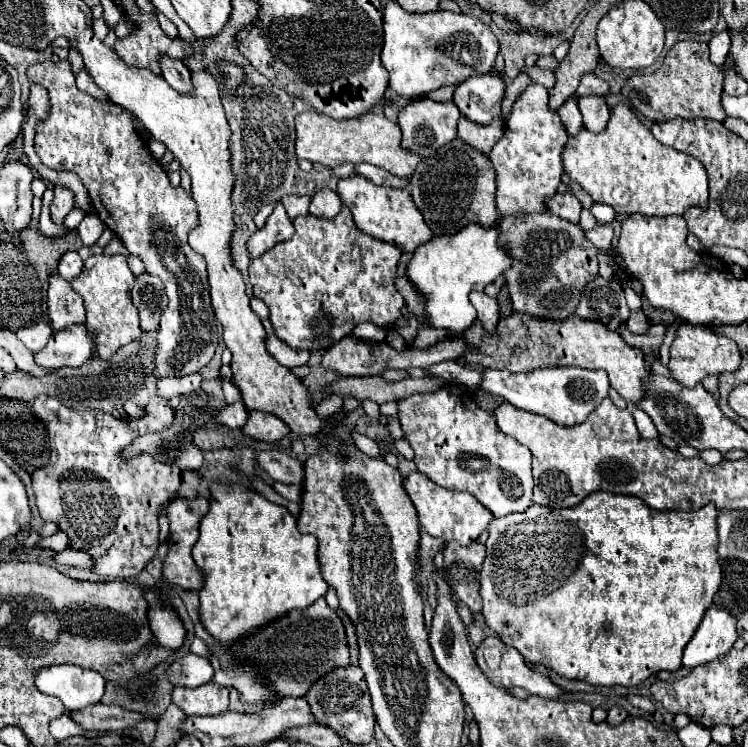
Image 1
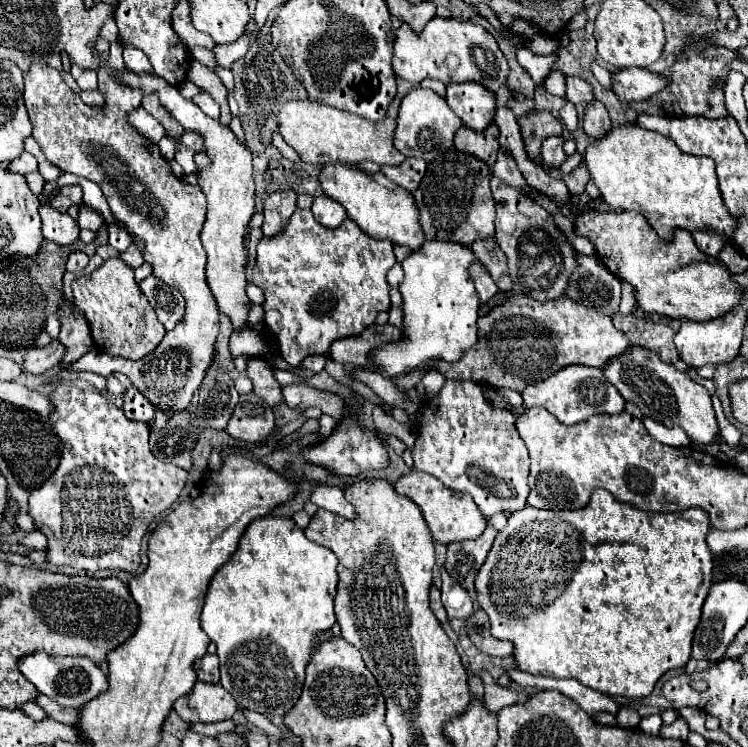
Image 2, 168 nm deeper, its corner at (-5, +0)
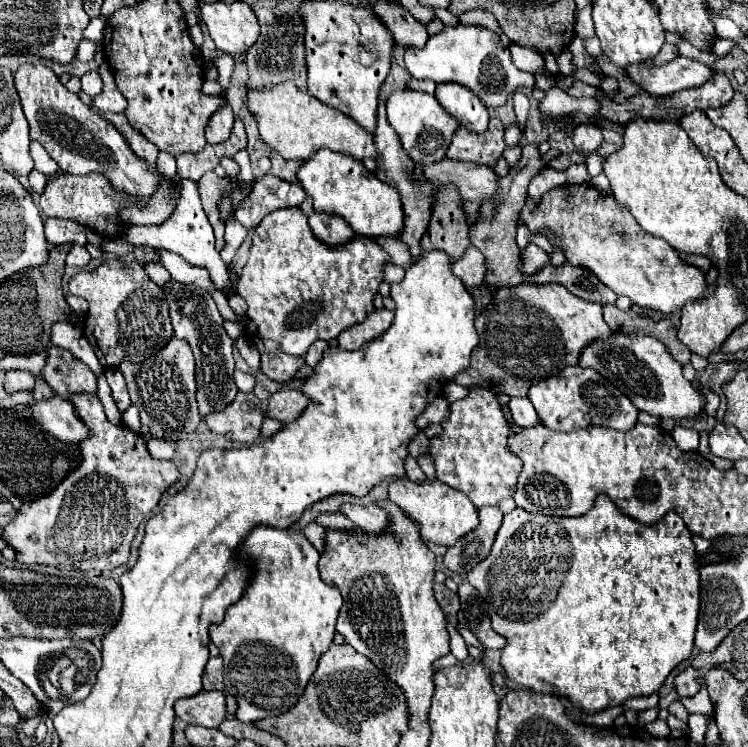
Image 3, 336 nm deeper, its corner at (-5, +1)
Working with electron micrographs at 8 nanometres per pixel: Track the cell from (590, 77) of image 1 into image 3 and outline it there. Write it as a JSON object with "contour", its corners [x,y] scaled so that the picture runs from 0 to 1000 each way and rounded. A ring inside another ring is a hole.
{"contour":[[[913,75],[886,88],[860,83],[838,91],[838,99],[846,104],[846,110],[873,129],[894,129],[908,120],[940,115],[953,102],[953,96],[956,94],[951,88]]]}

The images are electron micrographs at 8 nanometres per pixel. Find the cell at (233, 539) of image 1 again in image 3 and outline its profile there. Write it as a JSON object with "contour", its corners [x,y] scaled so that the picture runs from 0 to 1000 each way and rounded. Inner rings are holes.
{"contour":[[[344,704],[322,731],[320,744],[338,755],[341,768],[322,803],[301,817],[298,835],[282,841],[282,859],[293,867],[301,886],[301,926],[311,929],[317,937],[314,961],[322,967],[341,967],[354,959],[381,956],[397,942],[413,908],[424,897],[429,876],[437,873],[445,859],[456,795],[429,776],[424,763],[426,739],[402,712]]]}

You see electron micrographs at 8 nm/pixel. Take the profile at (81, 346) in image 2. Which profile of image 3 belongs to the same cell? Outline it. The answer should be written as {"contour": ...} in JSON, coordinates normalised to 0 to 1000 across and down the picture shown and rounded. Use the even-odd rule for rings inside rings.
{"contour":[[[68,462],[63,469],[63,487],[55,495],[63,514],[84,535],[100,527],[130,527],[127,501],[116,487],[98,479],[90,469]]]}

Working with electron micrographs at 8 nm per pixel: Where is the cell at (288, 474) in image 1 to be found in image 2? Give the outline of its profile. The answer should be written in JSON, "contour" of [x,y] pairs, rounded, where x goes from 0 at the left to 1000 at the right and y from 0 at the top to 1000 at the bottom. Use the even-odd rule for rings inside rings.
{"contour":[[[421,644],[416,649],[418,649],[416,663],[413,663],[416,673],[421,673],[429,681],[453,687],[456,692],[475,692],[472,676],[467,676],[467,671],[461,671],[459,657],[453,652],[445,652],[445,649],[437,649],[437,647],[426,647],[426,644]]]}

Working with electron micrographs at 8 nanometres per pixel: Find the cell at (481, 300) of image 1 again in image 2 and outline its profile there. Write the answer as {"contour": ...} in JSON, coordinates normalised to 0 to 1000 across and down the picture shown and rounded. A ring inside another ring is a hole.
{"contour":[[[632,355],[630,365],[632,365],[632,373],[635,373],[635,387],[638,387],[638,392],[640,392],[640,400],[643,400],[646,406],[651,406],[651,403],[664,392],[664,382],[662,382],[659,373],[654,371],[651,360],[643,357],[643,355]]]}

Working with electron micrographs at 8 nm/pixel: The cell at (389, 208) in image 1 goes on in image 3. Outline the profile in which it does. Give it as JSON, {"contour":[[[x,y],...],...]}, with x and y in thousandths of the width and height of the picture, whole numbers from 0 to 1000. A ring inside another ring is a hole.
{"contour":[[[429,198],[402,217],[397,241],[410,262],[418,265],[421,284],[459,292],[477,316],[528,316],[539,305],[539,278],[531,254],[509,244],[485,222],[485,217],[469,209]]]}

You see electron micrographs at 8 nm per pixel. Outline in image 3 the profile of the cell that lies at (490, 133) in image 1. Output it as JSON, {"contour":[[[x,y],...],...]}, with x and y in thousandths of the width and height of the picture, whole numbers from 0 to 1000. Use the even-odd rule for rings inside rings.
{"contour":[[[656,158],[651,174],[643,179],[614,169],[598,201],[598,212],[659,222],[672,206],[672,201],[675,201],[672,163],[667,158]]]}

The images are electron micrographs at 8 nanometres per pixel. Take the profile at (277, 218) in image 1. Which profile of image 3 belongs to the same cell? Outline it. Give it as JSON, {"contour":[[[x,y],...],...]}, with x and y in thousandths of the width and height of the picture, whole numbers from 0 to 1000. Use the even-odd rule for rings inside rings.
{"contour":[[[365,233],[344,236],[338,244],[338,257],[328,270],[322,270],[314,292],[328,305],[344,305],[344,300],[365,281],[381,276],[400,276],[408,268],[405,252],[394,244],[381,244]]]}

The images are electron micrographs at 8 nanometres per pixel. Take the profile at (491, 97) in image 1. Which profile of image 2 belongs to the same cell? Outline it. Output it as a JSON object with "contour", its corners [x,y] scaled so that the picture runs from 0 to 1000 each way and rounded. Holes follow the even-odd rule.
{"contour":[[[606,111],[598,116],[595,133],[624,170],[635,175],[646,175],[654,165],[659,165],[664,146],[662,124],[648,119],[646,114]]]}

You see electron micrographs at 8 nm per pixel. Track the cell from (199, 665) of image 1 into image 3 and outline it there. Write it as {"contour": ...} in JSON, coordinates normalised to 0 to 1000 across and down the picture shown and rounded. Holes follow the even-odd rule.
{"contour":[[[295,878],[282,881],[271,900],[271,921],[274,924],[298,924],[298,884]]]}

